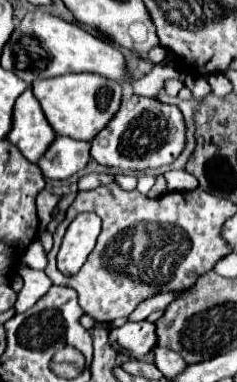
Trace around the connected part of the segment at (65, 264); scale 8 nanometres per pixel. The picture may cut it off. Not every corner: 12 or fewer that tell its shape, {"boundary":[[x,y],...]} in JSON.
{"boundary":[[82,213],[70,223],[58,267],[74,275],[86,263],[100,219]]}

